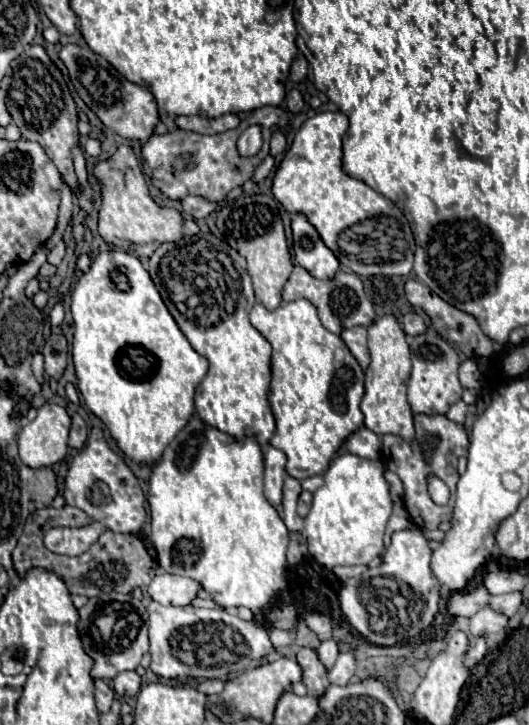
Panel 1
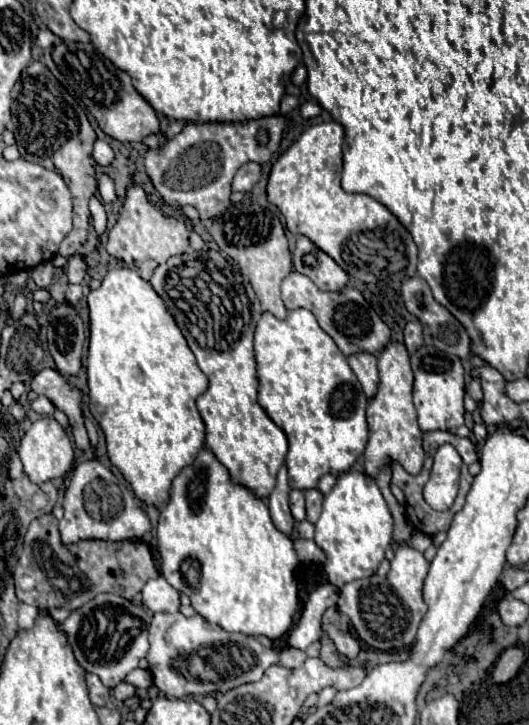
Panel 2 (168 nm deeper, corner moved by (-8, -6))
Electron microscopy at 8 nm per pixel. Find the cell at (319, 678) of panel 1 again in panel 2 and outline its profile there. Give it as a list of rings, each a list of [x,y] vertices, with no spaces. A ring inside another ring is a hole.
[[[284,648],[280,652],[280,664],[286,666],[286,668],[300,668],[306,660],[306,654],[302,650],[296,650],[296,648]]]

